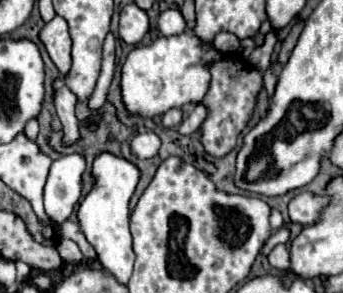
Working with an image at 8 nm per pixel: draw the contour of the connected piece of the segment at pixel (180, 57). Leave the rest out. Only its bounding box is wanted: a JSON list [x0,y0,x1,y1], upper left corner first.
[121,33,223,117]

